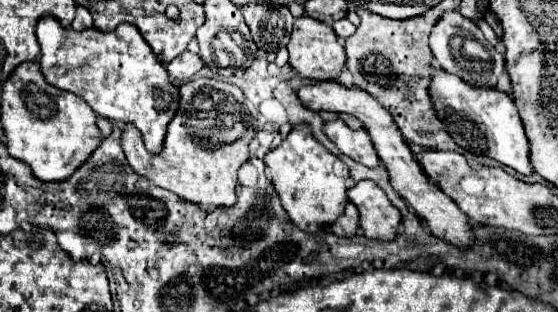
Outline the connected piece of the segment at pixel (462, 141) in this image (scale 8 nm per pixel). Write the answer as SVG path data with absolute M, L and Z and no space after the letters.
M430 65L428 69L430 69L428 95L432 107L436 109L436 117L442 121L444 129L452 135L452 139L462 149L472 151L474 155L486 155L506 167L512 167L518 173L530 175L534 169L528 161L528 139L524 135L524 127L518 117L518 109L512 103L512 97L504 91L498 91L496 87L488 89L470 85L464 79L454 77L452 73L438 67Z

